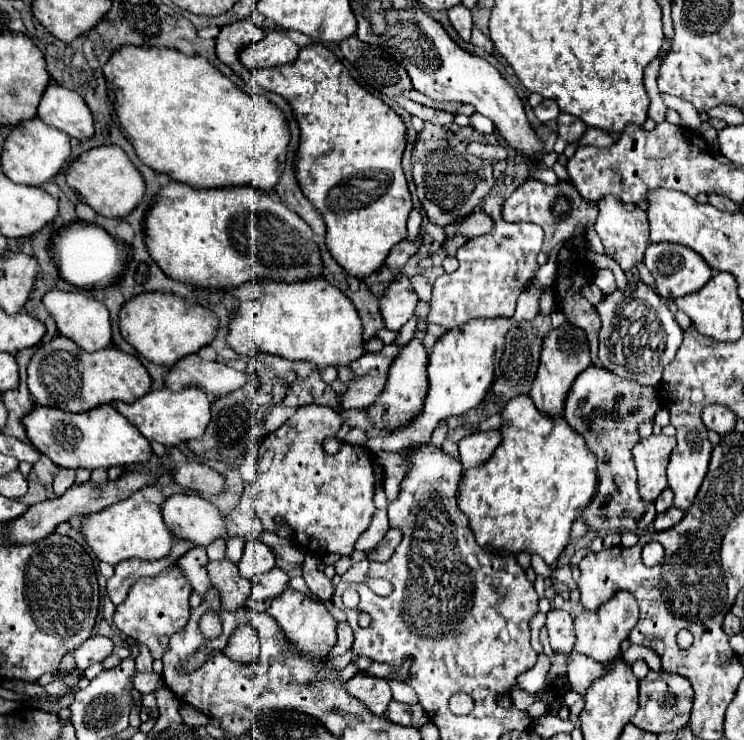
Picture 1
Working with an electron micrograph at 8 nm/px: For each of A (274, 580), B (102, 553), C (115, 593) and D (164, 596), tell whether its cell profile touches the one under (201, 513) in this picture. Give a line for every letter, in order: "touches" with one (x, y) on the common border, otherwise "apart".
A: apart
B: touches (165, 521)
C: touches (183, 538)
D: apart

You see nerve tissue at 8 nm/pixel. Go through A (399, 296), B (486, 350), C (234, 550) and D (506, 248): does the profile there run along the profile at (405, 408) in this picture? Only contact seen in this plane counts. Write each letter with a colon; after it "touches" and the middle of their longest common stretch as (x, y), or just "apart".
A: touches (415, 307)
B: touches (426, 395)
C: apart
D: touches (429, 313)

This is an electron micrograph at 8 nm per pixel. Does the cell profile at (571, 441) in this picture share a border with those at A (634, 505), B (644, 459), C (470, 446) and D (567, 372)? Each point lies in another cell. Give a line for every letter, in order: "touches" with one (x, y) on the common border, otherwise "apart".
A: touches (591, 452)
B: apart
C: touches (491, 455)
D: touches (541, 410)

